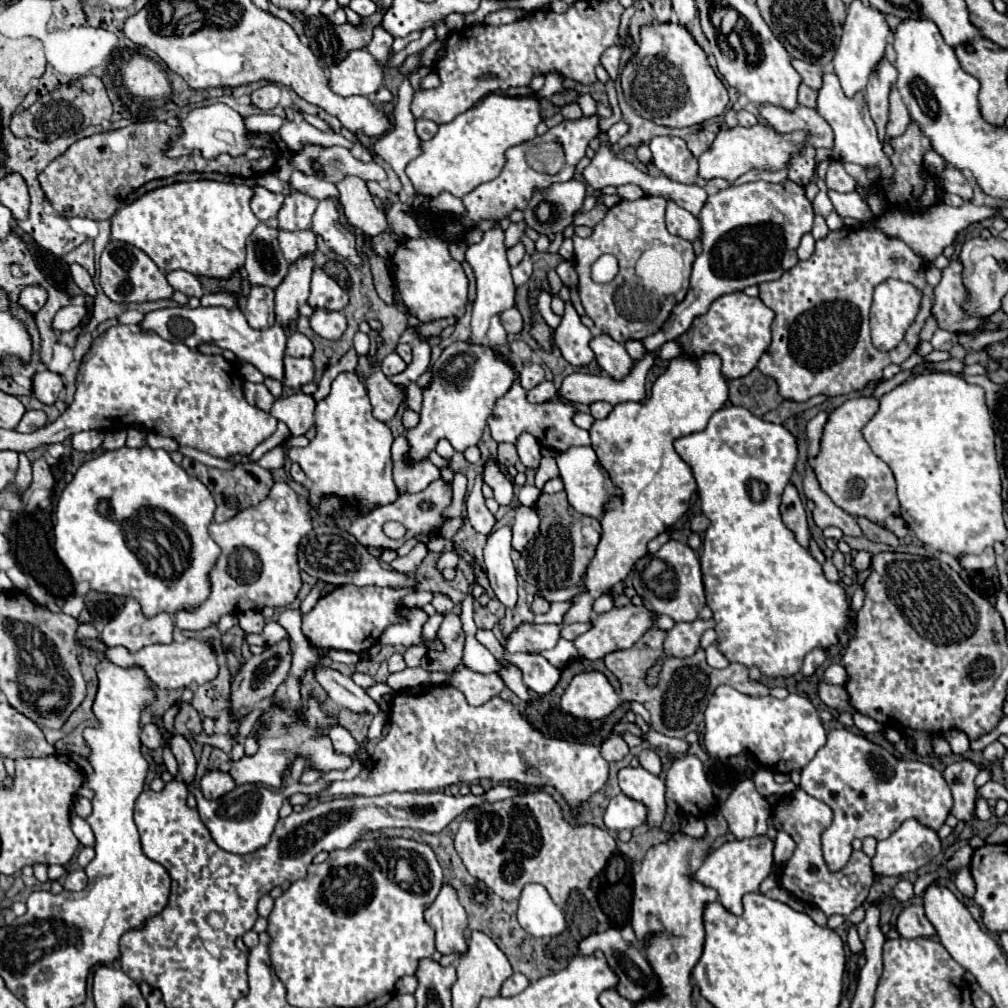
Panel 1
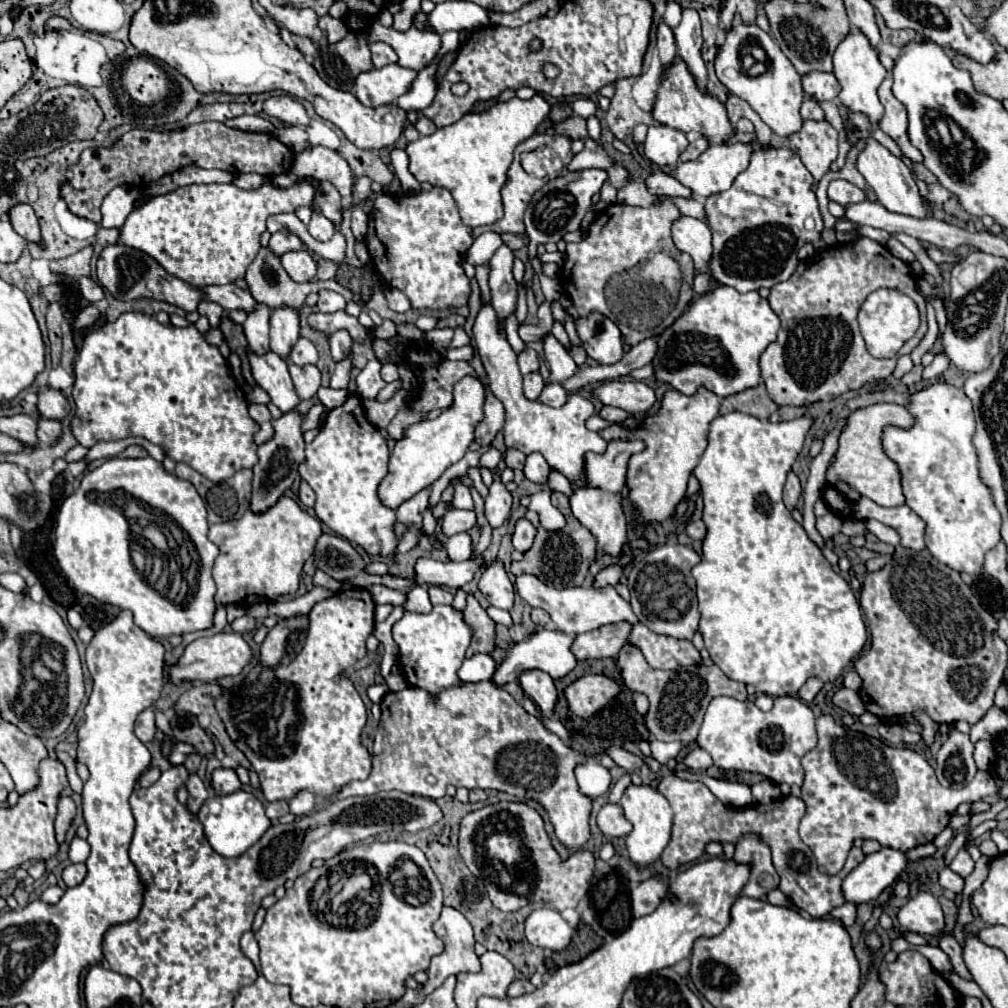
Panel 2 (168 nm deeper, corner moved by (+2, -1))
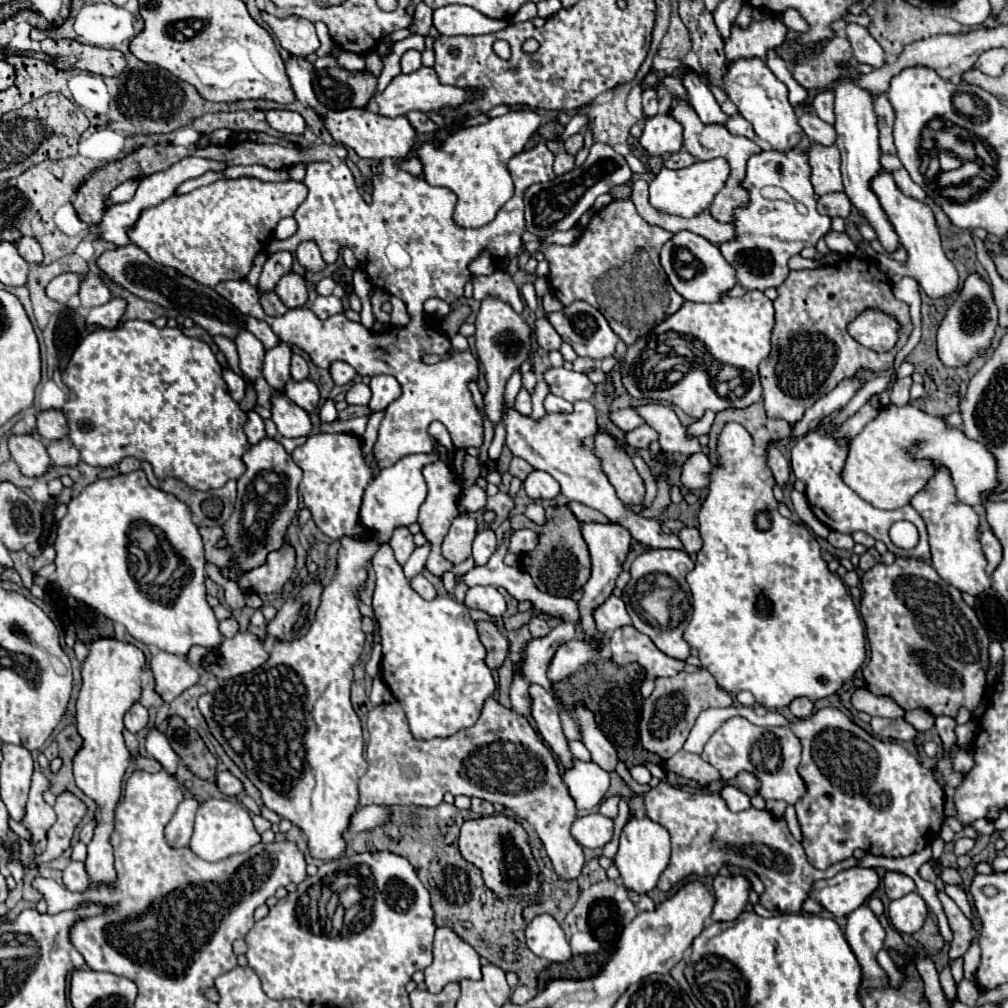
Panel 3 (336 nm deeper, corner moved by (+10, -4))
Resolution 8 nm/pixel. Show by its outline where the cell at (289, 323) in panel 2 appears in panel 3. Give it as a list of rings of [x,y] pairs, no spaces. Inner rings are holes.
[[[280,342],[276,348],[266,352],[264,378],[272,390],[284,392],[286,382],[290,380],[290,356],[292,356],[292,350],[284,342]]]

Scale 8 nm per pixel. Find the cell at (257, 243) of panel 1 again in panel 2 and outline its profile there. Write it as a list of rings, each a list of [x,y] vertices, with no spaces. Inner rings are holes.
[[[260,247],[256,259],[250,263],[250,267],[248,267],[248,271],[246,271],[246,283],[248,283],[248,291],[254,295],[254,299],[260,301],[260,303],[266,303],[270,309],[276,309],[276,307],[282,307],[282,305],[290,305],[290,307],[300,309],[300,307],[304,305],[306,295],[312,293],[312,291],[318,291],[318,287],[334,289],[334,291],[338,291],[340,295],[344,295],[348,301],[350,301],[350,299],[358,301],[358,295],[354,295],[352,291],[344,289],[344,287],[338,285],[336,281],[312,281],[310,285],[298,285],[296,281],[290,279],[290,275],[286,275],[286,269],[282,267],[280,257],[274,255],[274,251],[270,251],[270,247]]]

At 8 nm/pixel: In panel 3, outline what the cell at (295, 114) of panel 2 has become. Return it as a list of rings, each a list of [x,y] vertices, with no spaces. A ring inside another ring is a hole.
[[[268,110],[266,122],[282,134],[304,134],[306,130],[304,118],[298,112],[290,112],[290,110]]]

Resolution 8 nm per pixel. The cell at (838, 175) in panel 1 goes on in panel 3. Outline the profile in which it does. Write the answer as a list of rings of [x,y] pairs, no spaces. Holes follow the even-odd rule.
[[[834,192],[834,194],[826,194],[826,196],[820,196],[818,198],[818,212],[820,214],[826,214],[830,218],[846,218],[850,214],[850,200],[846,198],[846,194],[842,192]]]

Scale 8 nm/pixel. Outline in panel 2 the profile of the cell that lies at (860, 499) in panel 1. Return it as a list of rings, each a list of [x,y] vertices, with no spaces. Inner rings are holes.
[[[876,403],[876,405],[868,405],[850,413],[848,423],[838,437],[838,451],[836,451],[834,463],[830,463],[826,469],[826,485],[832,487],[838,481],[844,481],[862,497],[868,497],[882,507],[902,505],[904,495],[900,487],[898,467],[894,461],[890,461],[884,455],[882,445],[880,445],[880,435],[886,425],[898,425],[902,429],[908,429],[912,425],[912,417],[906,411],[906,407],[890,405],[890,403]]]

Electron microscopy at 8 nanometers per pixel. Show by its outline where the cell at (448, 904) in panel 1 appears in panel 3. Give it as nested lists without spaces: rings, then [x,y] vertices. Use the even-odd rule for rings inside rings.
[[[438,928],[434,938],[434,962],[424,970],[428,992],[438,994],[450,982],[460,982],[464,978],[478,980],[480,972],[478,952],[460,940],[450,928]]]

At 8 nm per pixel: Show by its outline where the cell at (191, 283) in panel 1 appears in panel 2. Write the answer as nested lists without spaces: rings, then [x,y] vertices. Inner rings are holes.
[[[226,283],[226,285],[210,285],[210,287],[200,287],[204,299],[208,301],[214,301],[218,303],[222,309],[246,309],[246,311],[252,311],[256,301],[254,297],[246,291],[246,289],[240,289],[238,285],[234,283]]]

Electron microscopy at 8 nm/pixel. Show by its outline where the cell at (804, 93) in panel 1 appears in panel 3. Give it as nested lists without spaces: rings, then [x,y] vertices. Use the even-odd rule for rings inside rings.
[[[802,112],[800,118],[798,118],[798,124],[802,126],[802,130],[806,132],[806,136],[816,142],[816,144],[822,144],[822,146],[832,146],[834,144],[834,128],[826,122],[822,122],[818,116],[814,114],[806,114]]]

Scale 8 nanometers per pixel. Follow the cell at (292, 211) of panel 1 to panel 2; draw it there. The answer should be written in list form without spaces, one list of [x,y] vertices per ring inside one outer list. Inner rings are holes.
[[[276,231],[272,237],[270,237],[270,249],[276,253],[276,255],[282,255],[290,249],[300,249],[304,243],[302,239],[298,239],[298,235],[294,233],[288,233],[288,231]]]

